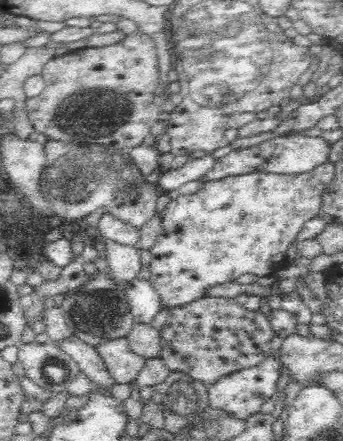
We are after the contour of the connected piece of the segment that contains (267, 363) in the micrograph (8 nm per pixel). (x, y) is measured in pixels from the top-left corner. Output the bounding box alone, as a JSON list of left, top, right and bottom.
[208,353,282,421]

